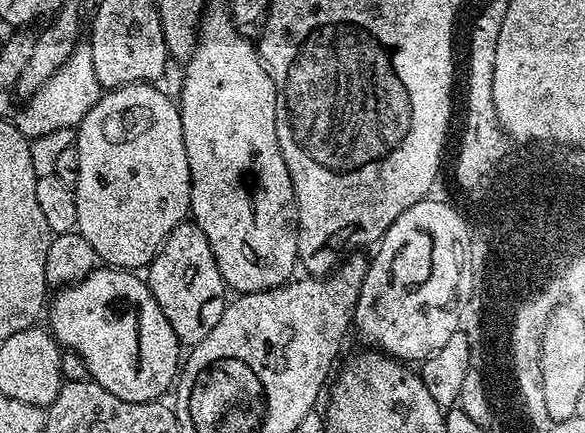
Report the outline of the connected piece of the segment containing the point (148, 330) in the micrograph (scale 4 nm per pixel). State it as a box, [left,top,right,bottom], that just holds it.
[47,267,183,401]

